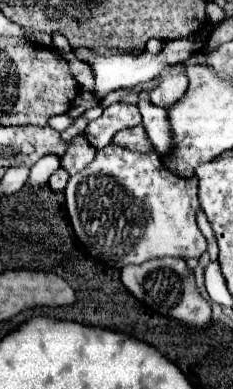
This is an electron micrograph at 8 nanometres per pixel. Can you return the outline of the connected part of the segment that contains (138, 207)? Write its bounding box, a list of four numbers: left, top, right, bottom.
[65,144,205,268]

